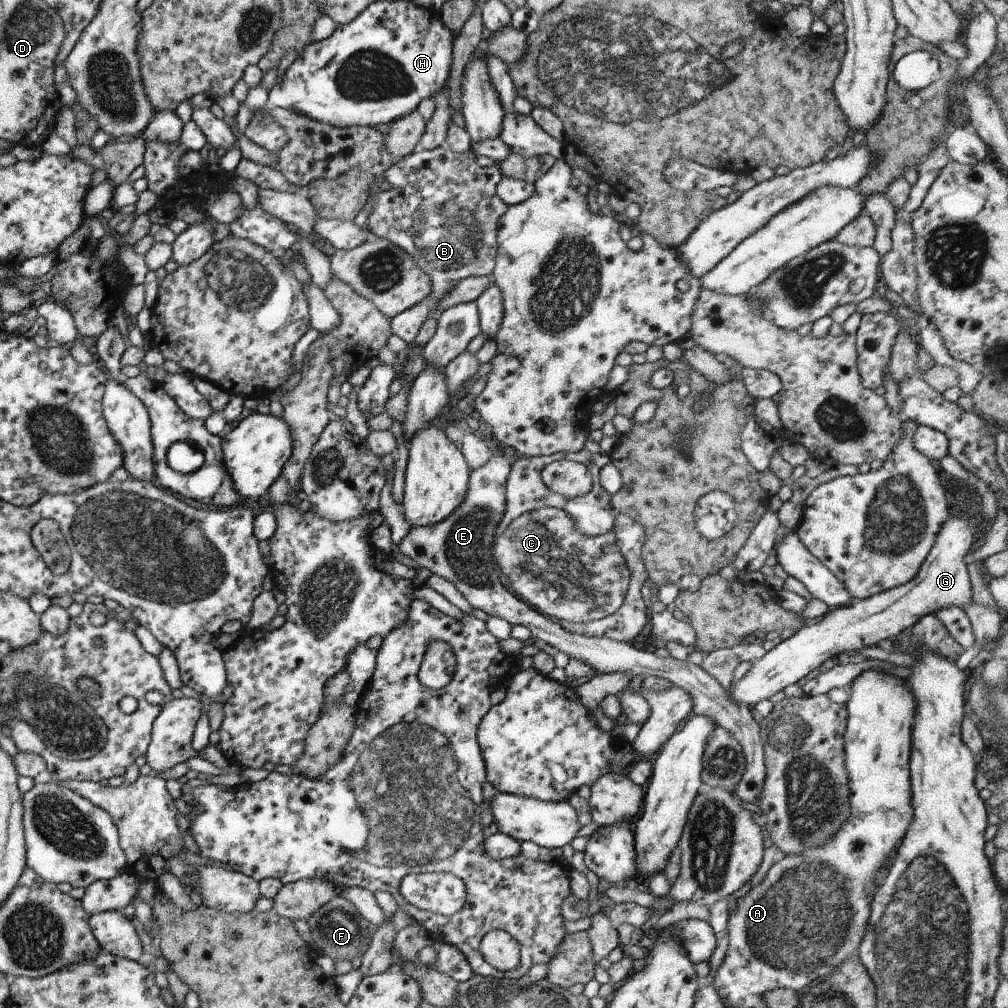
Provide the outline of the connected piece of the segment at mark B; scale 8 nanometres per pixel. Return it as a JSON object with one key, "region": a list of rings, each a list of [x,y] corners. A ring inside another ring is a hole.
{"region":[[[445,144],[441,147],[435,148],[434,150],[423,150],[422,152],[410,153],[406,155],[404,158],[395,161],[383,172],[380,174],[377,169],[374,170],[373,173],[373,184],[371,184],[371,188],[369,188],[369,194],[367,194],[367,206],[371,208],[369,210],[369,216],[367,216],[367,220],[364,224],[367,224],[367,228],[371,230],[372,237],[385,238],[385,240],[389,240],[391,244],[397,244],[398,248],[401,248],[403,252],[407,252],[411,258],[413,258],[413,262],[419,266],[431,278],[431,292],[429,292],[426,297],[426,301],[431,308],[431,314],[433,316],[438,315],[435,309],[435,302],[439,300],[439,296],[445,292],[449,292],[461,278],[466,278],[467,276],[488,276],[491,272],[493,272],[494,259],[496,254],[496,233],[497,233],[497,220],[501,219],[501,214],[507,211],[507,205],[505,205],[501,200],[497,197],[495,192],[495,186],[497,186],[497,182],[501,180],[500,171],[498,170],[497,165],[492,165],[489,167],[481,168],[481,166],[477,166],[477,162],[475,162],[476,155],[472,152],[463,152],[463,154],[456,154],[448,149]],[[381,180],[385,180],[387,182],[387,190],[385,192],[381,192],[377,186],[379,186],[379,182]]]}

